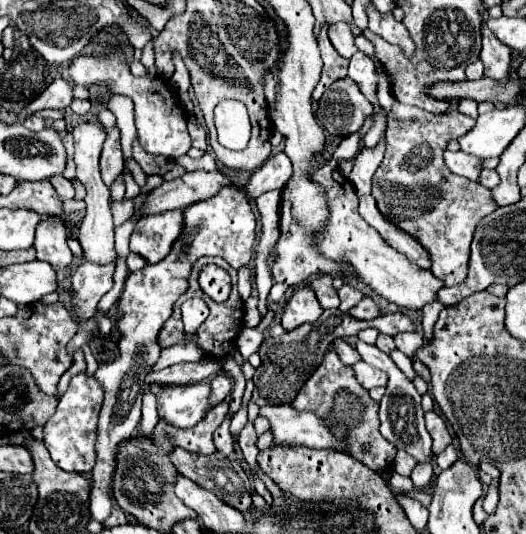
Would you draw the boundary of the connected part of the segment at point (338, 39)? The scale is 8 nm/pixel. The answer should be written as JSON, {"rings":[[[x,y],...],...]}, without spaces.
{"rings":[[[346,22],[332,24],[328,28],[328,36],[334,48],[338,50],[338,54],[342,54],[344,58],[350,58],[358,50],[354,44],[354,34]]]}

